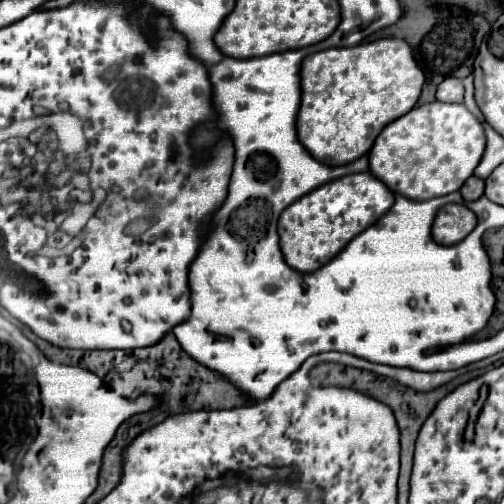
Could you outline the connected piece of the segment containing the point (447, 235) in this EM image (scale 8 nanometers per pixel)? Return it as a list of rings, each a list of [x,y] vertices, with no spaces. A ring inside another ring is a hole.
[[[447,204],[437,212],[433,222],[433,238],[443,246],[461,242],[477,226],[475,214],[465,204]]]

